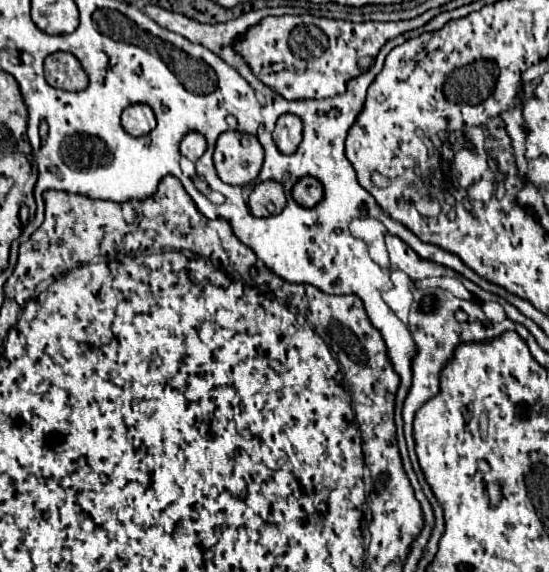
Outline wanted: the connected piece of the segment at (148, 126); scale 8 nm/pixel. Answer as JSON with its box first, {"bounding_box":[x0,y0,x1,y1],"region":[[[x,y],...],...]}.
{"bounding_box":[122,103,156,137],"region":[[[136,103],[136,105],[126,107],[122,111],[122,127],[134,137],[148,135],[156,127],[156,119],[154,119],[152,109],[144,103]]]}

